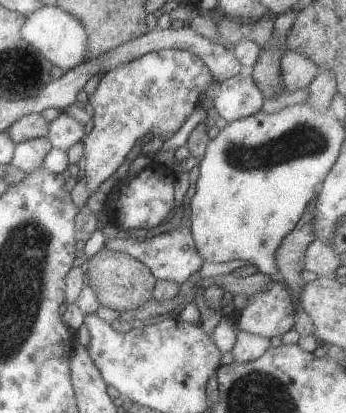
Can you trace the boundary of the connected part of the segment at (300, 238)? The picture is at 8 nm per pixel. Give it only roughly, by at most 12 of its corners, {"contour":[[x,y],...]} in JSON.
{"contour":[[315,196],[282,238],[275,264],[299,299],[305,248],[315,240]]}

